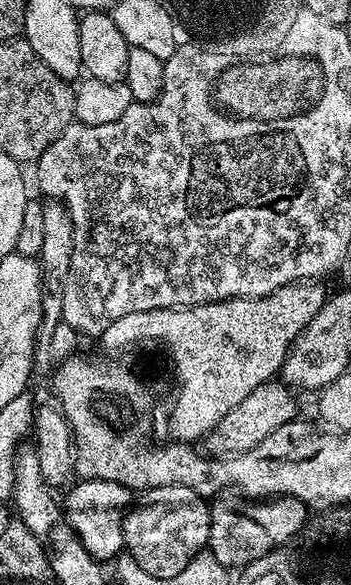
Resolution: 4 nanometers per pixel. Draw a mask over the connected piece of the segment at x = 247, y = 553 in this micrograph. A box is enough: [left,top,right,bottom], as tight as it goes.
[207,492,311,568]

